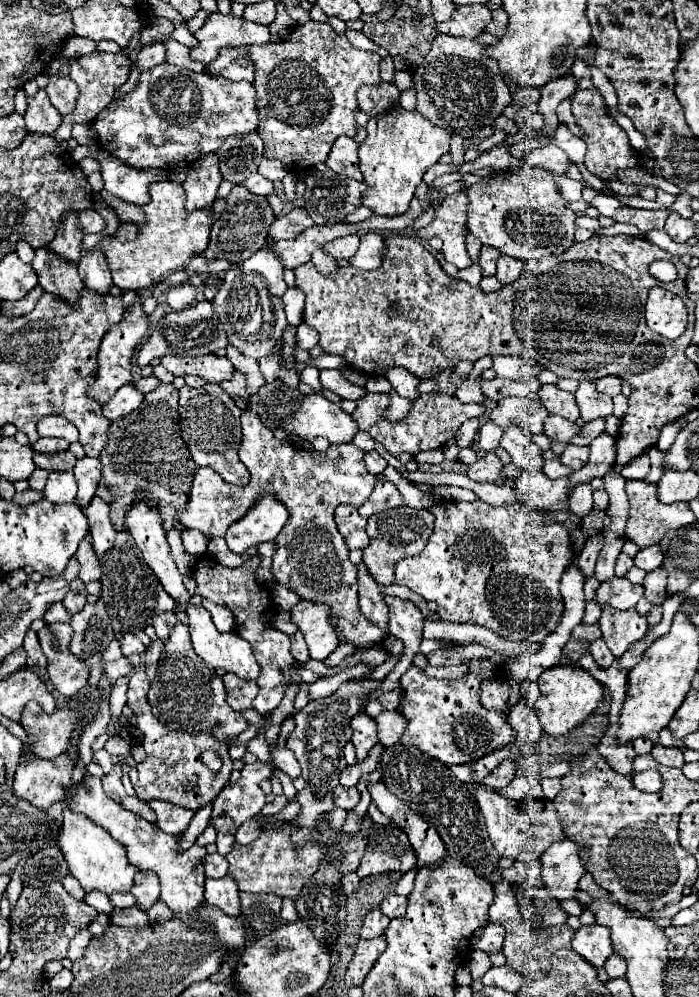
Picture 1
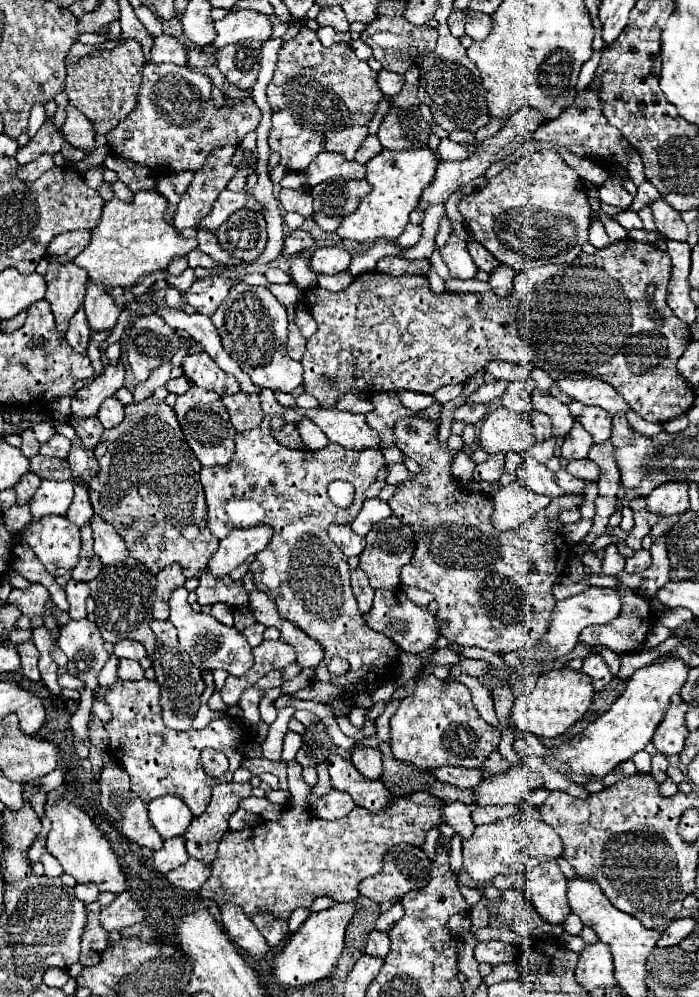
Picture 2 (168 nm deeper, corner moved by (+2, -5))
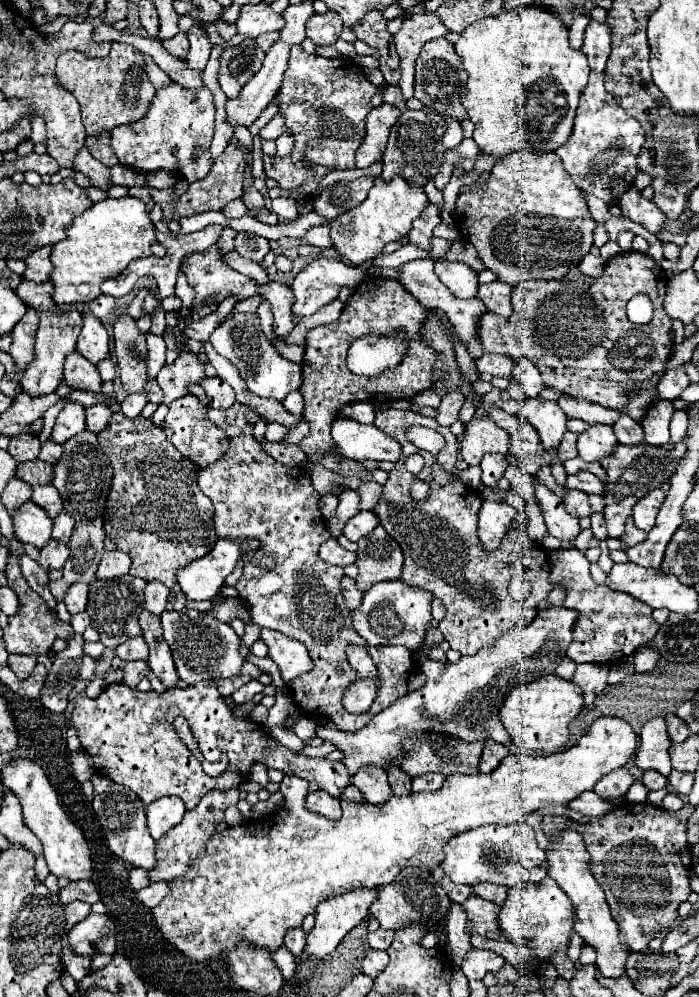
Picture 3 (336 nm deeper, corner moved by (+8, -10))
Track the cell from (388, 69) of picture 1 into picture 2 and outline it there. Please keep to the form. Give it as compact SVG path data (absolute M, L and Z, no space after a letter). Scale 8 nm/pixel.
M386 70L378 72L378 86L386 96L394 96L402 88L402 84L404 84L404 76L394 74L394 72L386 72Z

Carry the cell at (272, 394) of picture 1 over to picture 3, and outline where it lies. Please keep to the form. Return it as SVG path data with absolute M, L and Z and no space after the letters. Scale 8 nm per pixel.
M336 419L332 423L332 439L336 447L340 447L346 459L354 461L392 461L400 459L402 447L392 437L384 435L374 425L358 423L352 419Z

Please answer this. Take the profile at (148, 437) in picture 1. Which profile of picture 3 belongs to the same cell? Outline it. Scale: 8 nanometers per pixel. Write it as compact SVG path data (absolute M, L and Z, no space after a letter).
M114 413L108 421L108 427L98 433L98 443L102 451L112 459L114 467L114 481L104 513L106 537L110 537L120 551L130 555L130 573L134 577L140 577L144 581L160 581L166 587L174 587L178 583L176 569L208 555L208 551L212 551L218 541L212 523L212 501L200 491L196 483L198 467L166 439L162 427L156 427L150 419L144 417L128 419L124 413Z

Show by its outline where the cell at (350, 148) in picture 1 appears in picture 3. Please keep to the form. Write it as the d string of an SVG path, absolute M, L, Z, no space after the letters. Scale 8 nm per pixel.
M262 155L262 163L264 163L264 173L266 177L274 179L280 187L284 189L296 189L300 187L306 179L312 177L312 171L308 171L306 167L296 167L288 157L280 157L280 155Z

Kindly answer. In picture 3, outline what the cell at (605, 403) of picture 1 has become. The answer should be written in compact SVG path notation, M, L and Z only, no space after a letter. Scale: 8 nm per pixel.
M590 425L588 431L578 435L578 455L586 461L600 461L602 457L608 457L616 449L616 435L612 427L608 425Z

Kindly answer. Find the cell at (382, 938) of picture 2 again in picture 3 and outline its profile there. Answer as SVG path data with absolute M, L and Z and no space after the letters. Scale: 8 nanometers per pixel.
M370 949L368 955L366 955L366 959L364 959L364 963L362 963L362 973L368 975L368 977L372 977L372 979L376 979L384 971L386 965L388 965L386 951L374 951L374 949Z

